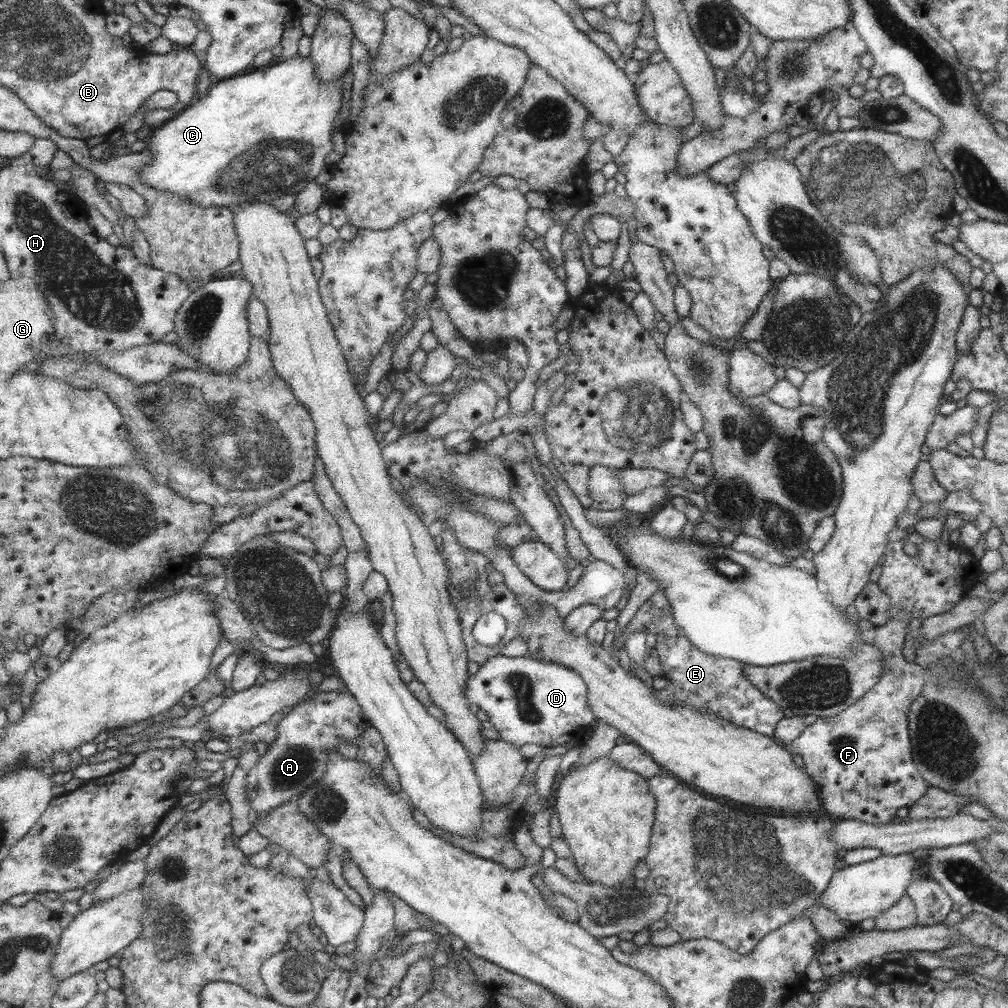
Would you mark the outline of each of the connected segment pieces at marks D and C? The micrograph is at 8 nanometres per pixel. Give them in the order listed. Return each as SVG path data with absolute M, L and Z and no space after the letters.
M499 654L487 659L475 674L466 678L464 697L469 704L475 704L479 711L485 712L487 722L497 730L496 740L502 740L516 748L523 744L549 748L567 744L569 740L580 741L584 731L595 724L595 714L591 713L582 677L560 664L539 661L529 656L505 657Z
M301 55L294 56L289 60L282 61L262 71L246 72L236 77L223 79L212 88L210 94L203 100L196 100L187 110L176 119L169 121L165 126L156 128L147 141L147 148L154 152L154 161L142 168L142 179L153 188L163 189L178 194L180 198L187 197L195 204L206 206L217 205L220 207L237 206L244 202L268 202L281 199L284 196L303 192L310 182L315 182L317 176L323 176L323 168L326 167L325 160L335 150L331 138L333 128L339 118L341 100L343 100L343 86L345 78L341 77L334 81L322 81L316 73L316 64L309 57Z

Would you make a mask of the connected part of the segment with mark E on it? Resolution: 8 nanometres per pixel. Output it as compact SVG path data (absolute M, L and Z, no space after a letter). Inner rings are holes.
M657 634L654 647L664 670L663 678L671 682L656 693L656 699L676 705L690 704L697 710L711 712L721 720L773 738L778 723L784 718L782 709L746 679L742 672L745 664L701 652L685 636Z

